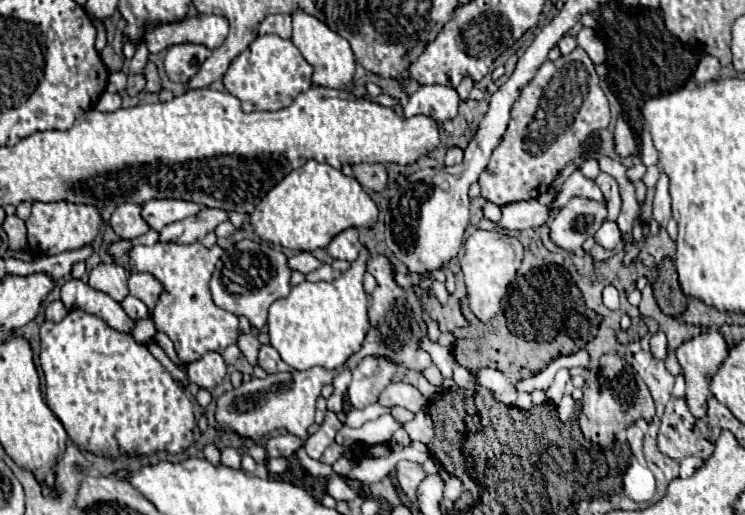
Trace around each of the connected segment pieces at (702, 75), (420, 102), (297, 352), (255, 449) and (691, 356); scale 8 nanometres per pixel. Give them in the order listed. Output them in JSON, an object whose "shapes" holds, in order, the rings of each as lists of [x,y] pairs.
{"shapes":[[[[705,55],[705,57],[701,57],[701,61],[699,61],[693,77],[695,77],[697,83],[707,83],[711,79],[717,79],[719,73],[721,73],[719,61],[713,55]]],[[[421,85],[405,105],[405,115],[427,115],[437,123],[447,123],[457,115],[459,95],[453,87]]],[[[363,245],[359,257],[345,273],[339,275],[339,279],[331,283],[303,281],[295,285],[287,297],[277,299],[269,307],[269,339],[287,365],[299,371],[311,369],[315,365],[339,369],[349,355],[359,351],[369,329],[367,293],[363,291],[363,273],[369,259],[371,251]]],[[[254,444],[252,447],[249,448],[240,448],[239,449],[240,454],[249,453],[253,459],[258,462],[259,464],[265,464],[267,453],[265,448],[259,444]]],[[[703,329],[699,335],[687,339],[677,349],[679,365],[683,367],[683,375],[687,381],[687,407],[695,417],[703,417],[707,411],[709,379],[711,371],[723,363],[727,357],[727,341],[721,333]]]]}

